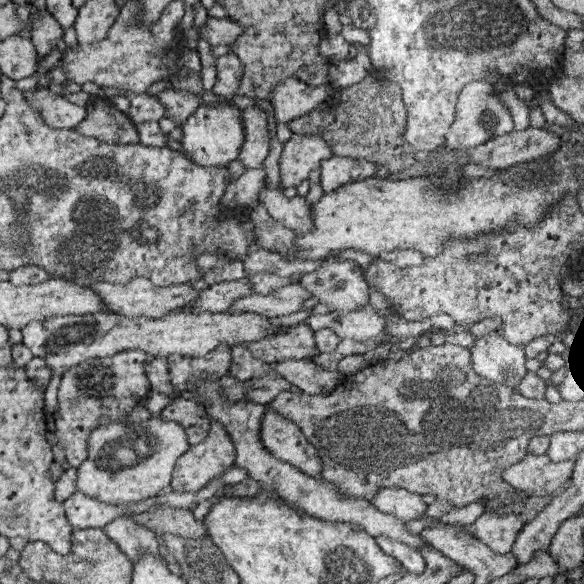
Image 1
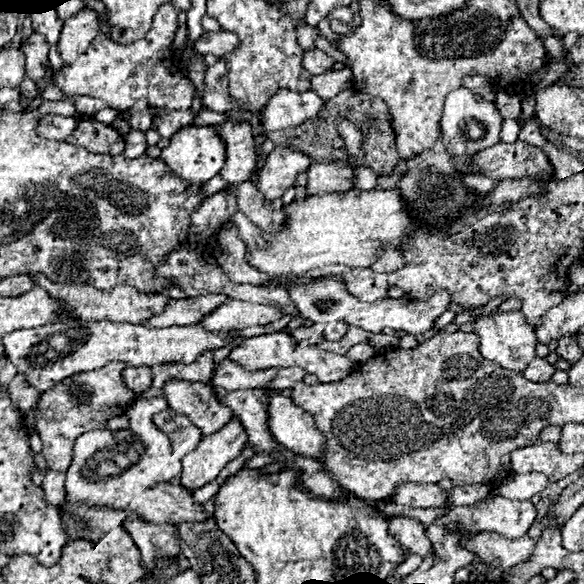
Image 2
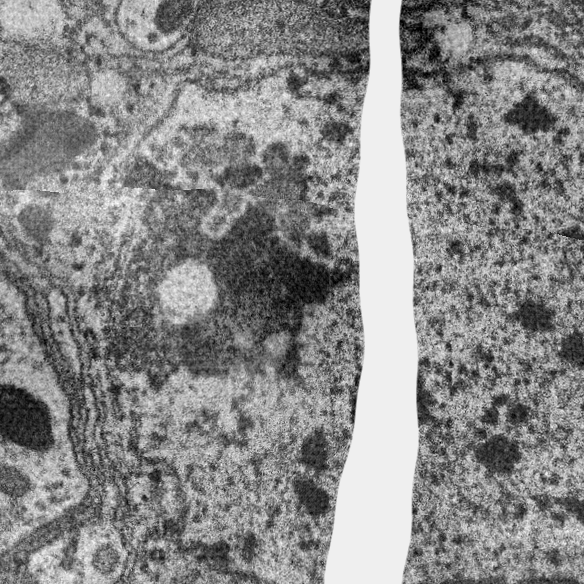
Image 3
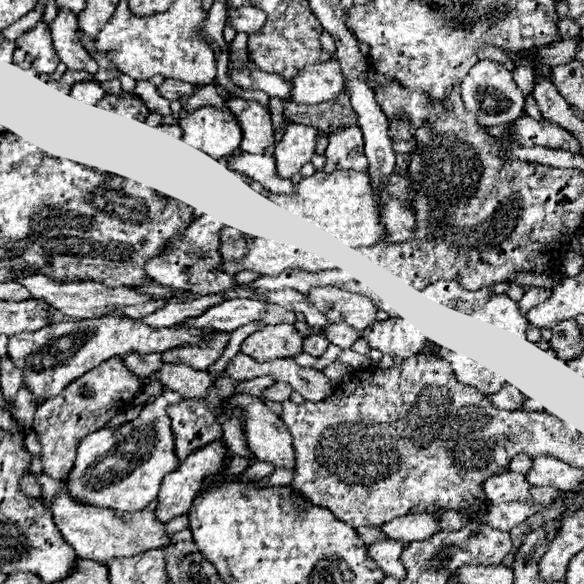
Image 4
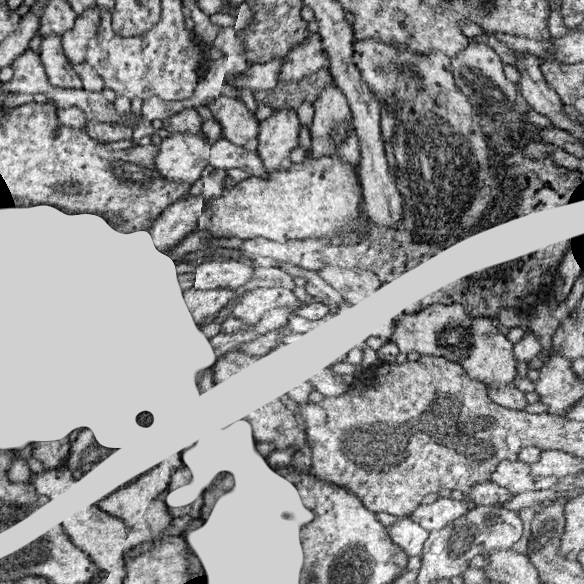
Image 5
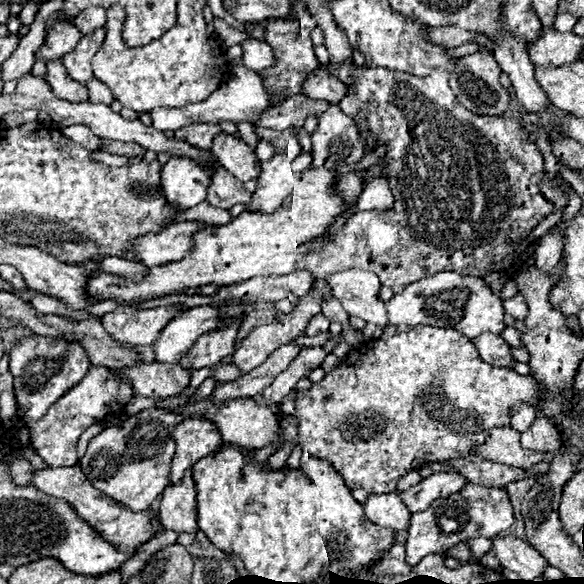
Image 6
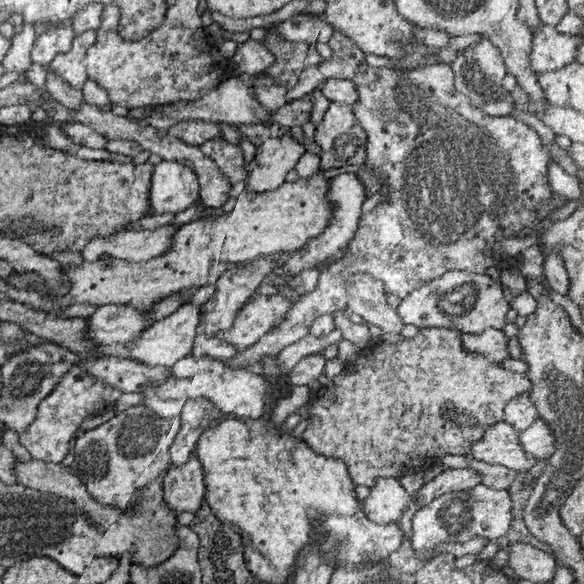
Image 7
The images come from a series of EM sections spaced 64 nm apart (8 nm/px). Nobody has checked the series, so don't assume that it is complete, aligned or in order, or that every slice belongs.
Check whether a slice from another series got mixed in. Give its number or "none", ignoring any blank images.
3

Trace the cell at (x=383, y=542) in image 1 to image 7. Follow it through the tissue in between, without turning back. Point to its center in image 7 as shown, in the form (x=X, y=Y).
(x=386, y=504)

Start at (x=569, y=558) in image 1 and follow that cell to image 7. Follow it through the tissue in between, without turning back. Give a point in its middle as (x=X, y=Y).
(x=578, y=515)

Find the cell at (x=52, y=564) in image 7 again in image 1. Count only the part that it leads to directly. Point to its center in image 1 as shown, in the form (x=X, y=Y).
(x=95, y=568)

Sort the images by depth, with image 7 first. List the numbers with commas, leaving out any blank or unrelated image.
7, 6, 5, 4, 2, 1

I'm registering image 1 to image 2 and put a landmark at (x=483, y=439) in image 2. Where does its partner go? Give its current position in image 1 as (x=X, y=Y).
(x=470, y=450)

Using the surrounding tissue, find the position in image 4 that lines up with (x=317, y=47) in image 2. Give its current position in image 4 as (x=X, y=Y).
(x=337, y=23)

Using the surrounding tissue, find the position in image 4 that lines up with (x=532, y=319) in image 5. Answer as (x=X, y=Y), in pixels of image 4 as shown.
(x=534, y=275)

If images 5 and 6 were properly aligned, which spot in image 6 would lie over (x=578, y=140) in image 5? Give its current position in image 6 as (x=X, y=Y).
(x=572, y=145)

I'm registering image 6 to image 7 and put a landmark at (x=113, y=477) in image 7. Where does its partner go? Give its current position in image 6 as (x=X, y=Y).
(x=119, y=479)

